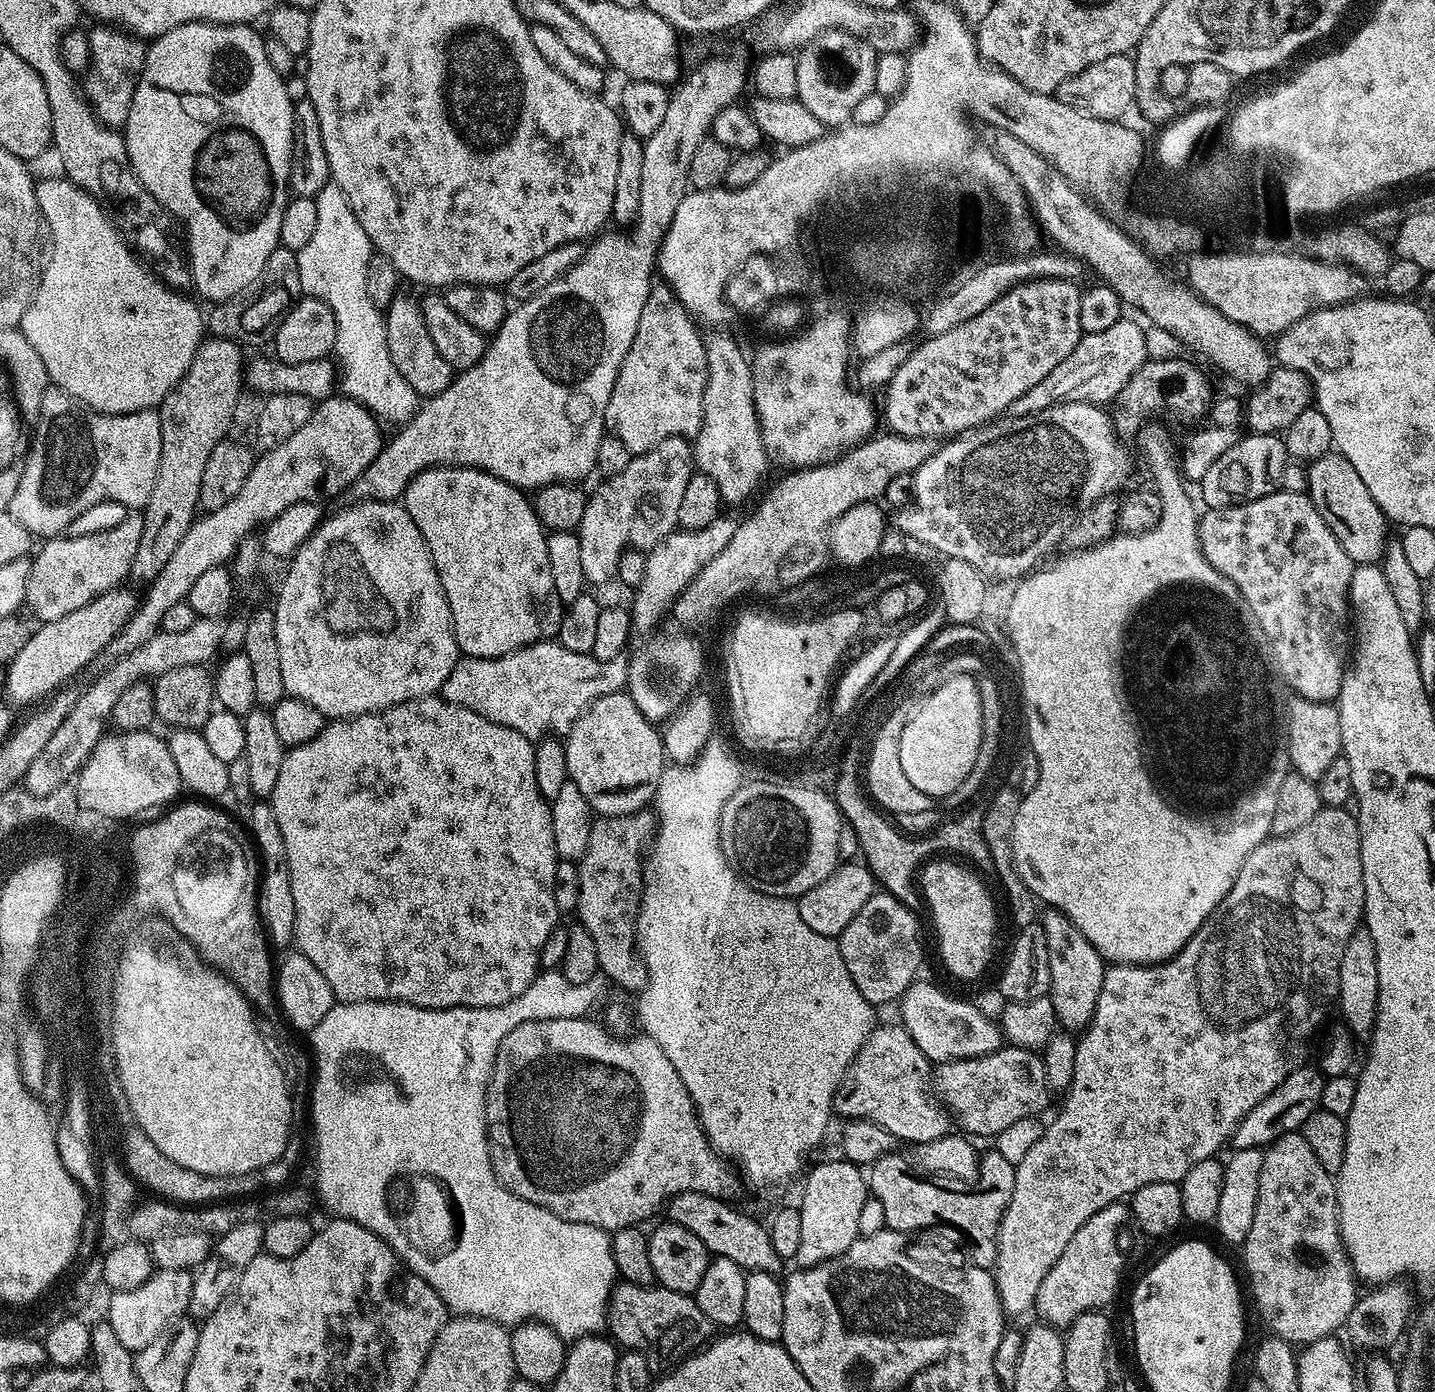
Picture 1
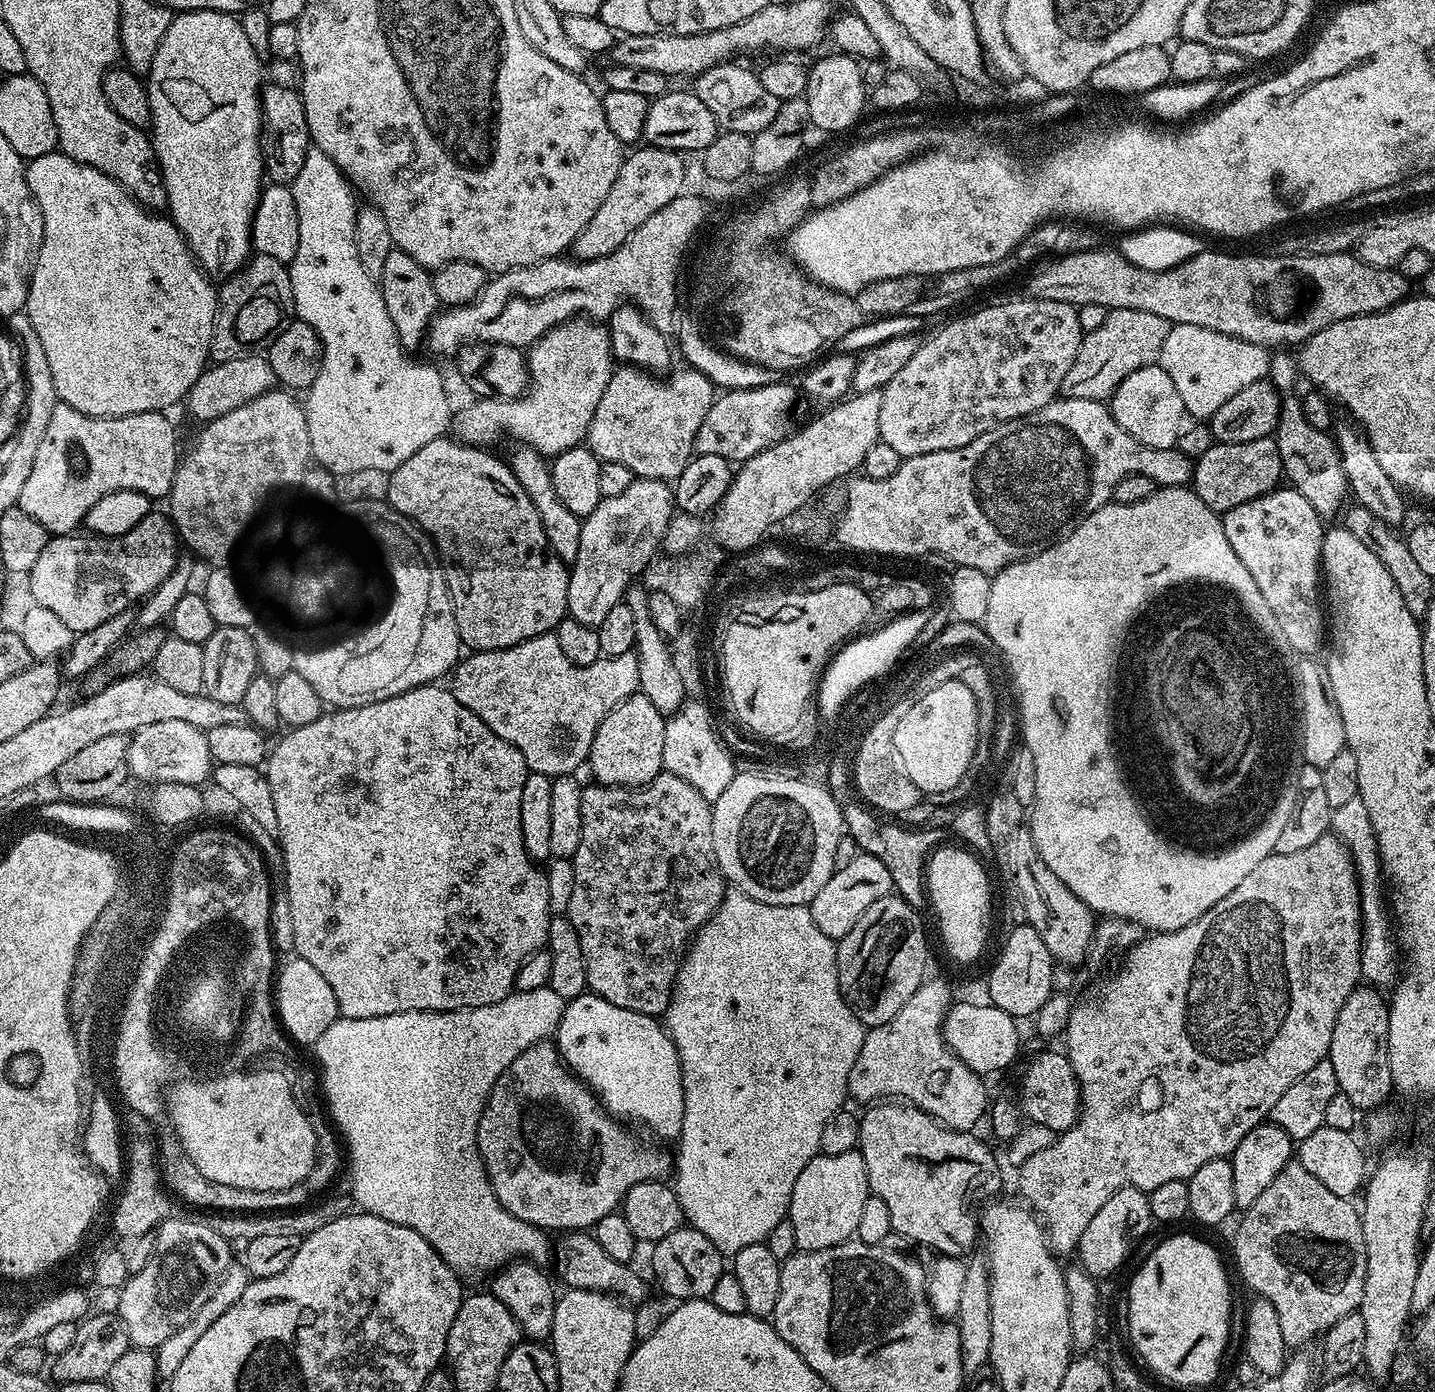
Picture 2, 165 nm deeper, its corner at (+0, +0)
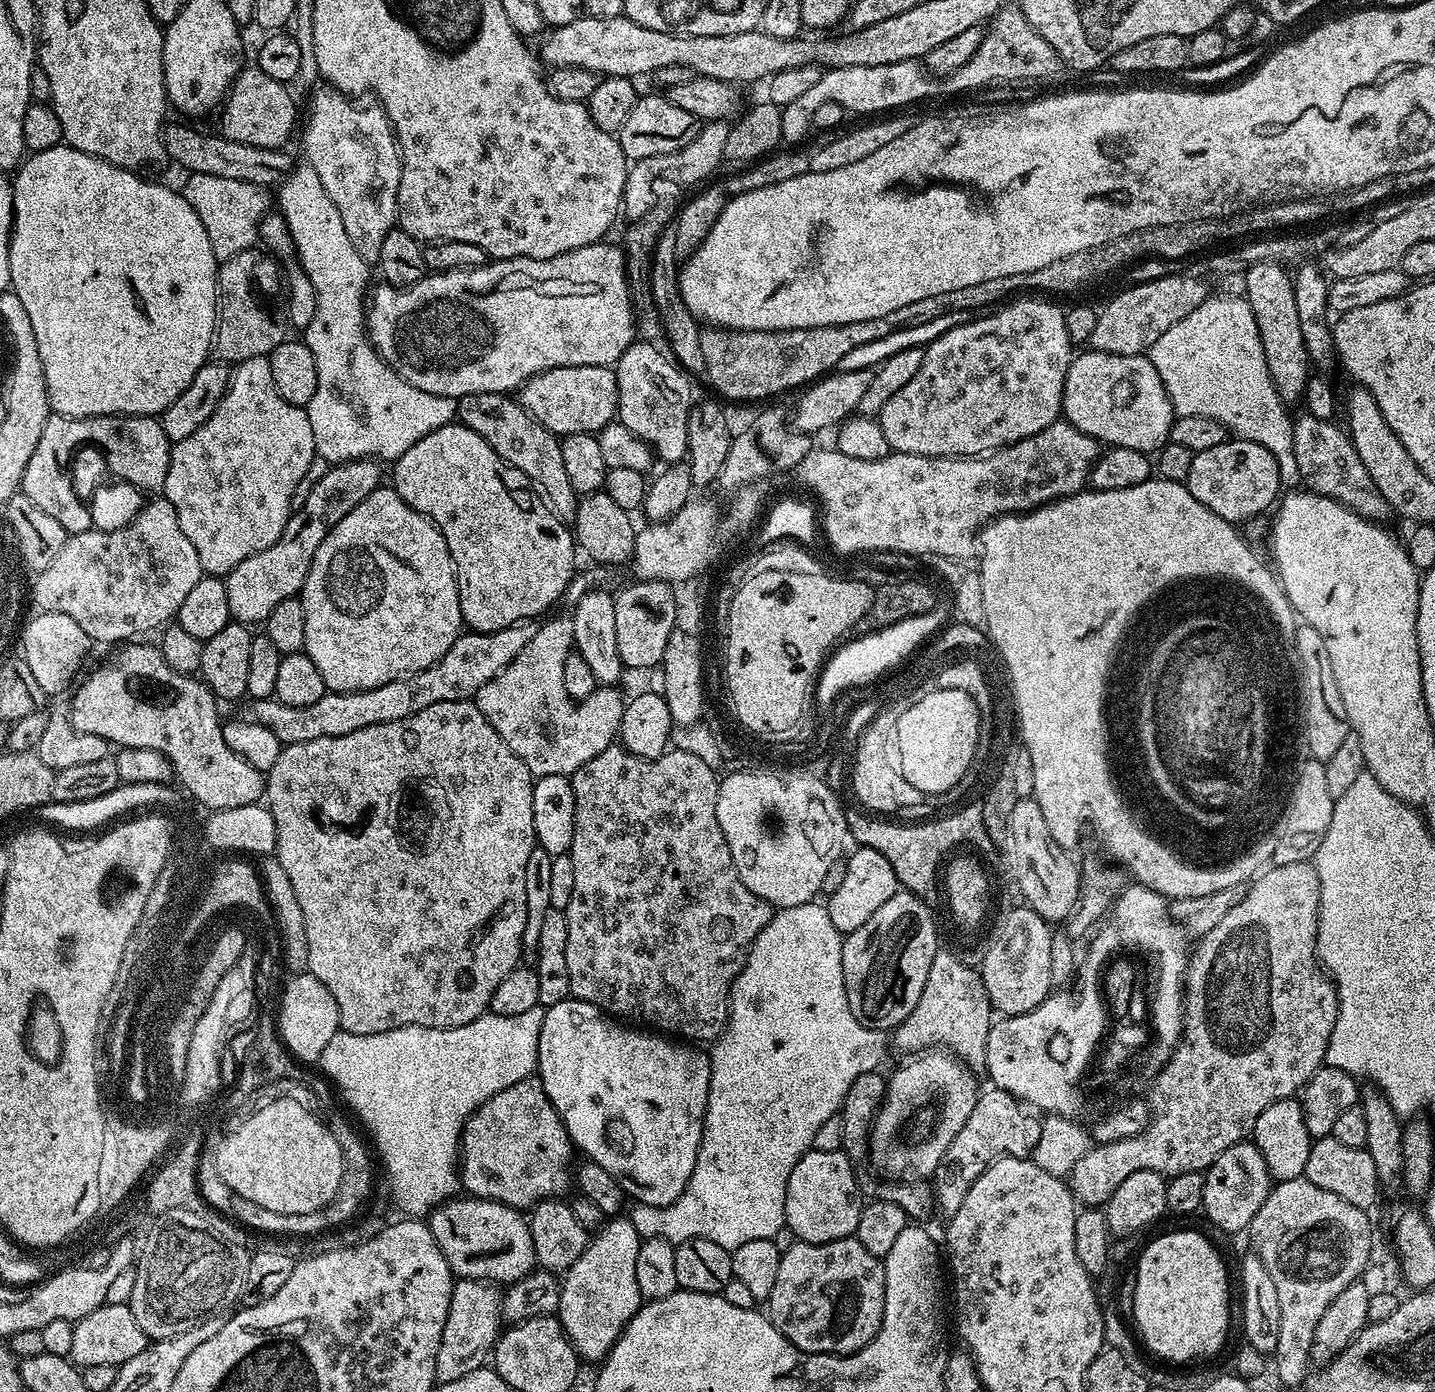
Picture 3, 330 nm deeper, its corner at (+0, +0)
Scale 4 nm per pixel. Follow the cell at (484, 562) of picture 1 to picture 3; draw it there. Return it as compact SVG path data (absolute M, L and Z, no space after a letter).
M453 422L451 424L446 424L442 426L440 429L434 430L433 433L426 434L424 438L420 441L414 443L414 446L410 446L408 450L400 457L398 457L394 463L391 465L392 468L392 480L390 480L391 487L395 488L396 493L402 498L402 502L406 502L409 504L413 510L416 512L420 512L427 518L428 521L434 525L434 527L441 532L441 534L446 538L446 546L450 550L450 554L452 555L452 561L454 562L454 566L456 567L456 585L458 586L458 598L460 599L460 609L462 610L462 618L464 619L464 624L467 625L469 629L473 632L497 632L498 630L502 630L506 626L514 626L515 624L523 624L525 622L535 621L537 618L543 617L545 613L544 611L547 608L552 608L556 603L561 603L564 600L564 592L568 588L568 583L572 581L572 577L574 573L577 571L578 565L576 565L576 556L578 557L578 545L574 539L573 533L570 531L569 525L565 523L565 521L559 520L552 511L548 509L548 505L544 503L544 497L540 495L539 492L536 491L535 488L532 487L532 483L528 481L526 478L526 474L522 474L522 470L518 470L517 468L510 467L509 464L505 462L505 460L501 460L500 455L493 450L492 447L483 440L478 434L474 434L474 430L470 430L466 427L465 424L459 422Z

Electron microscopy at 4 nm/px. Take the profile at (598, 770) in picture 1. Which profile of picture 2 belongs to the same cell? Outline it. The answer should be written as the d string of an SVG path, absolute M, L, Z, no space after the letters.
M639 694L629 696L617 708L610 710L602 726L598 726L590 746L586 764L589 769L592 767L591 779L597 784L619 788L638 788L642 784L649 784L664 767L662 742L665 719L650 698Z

